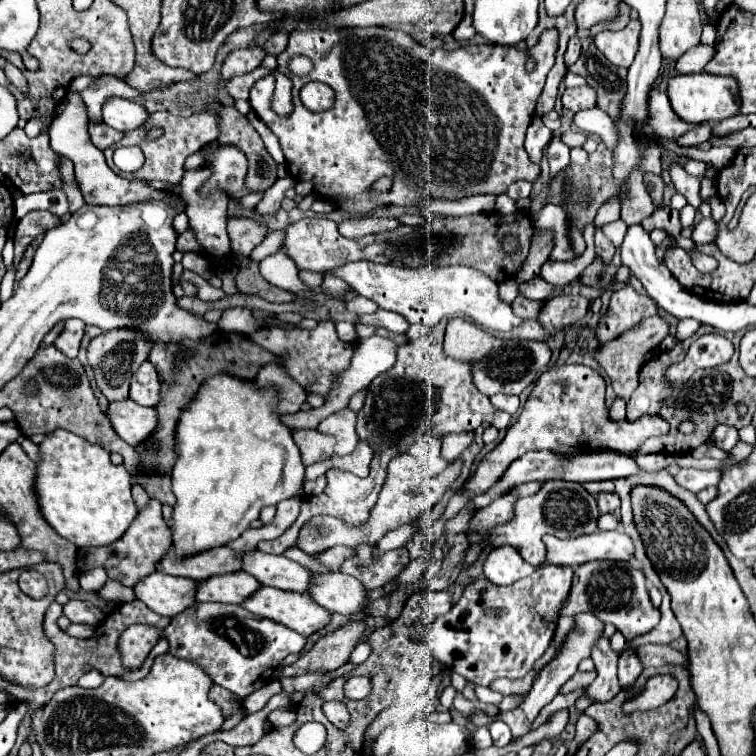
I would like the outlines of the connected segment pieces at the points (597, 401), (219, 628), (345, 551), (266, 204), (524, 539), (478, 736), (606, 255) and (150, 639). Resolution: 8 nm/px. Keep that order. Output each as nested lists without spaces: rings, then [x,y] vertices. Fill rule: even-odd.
[[[583,364],[553,366],[539,376],[523,406],[521,416],[513,426],[507,428],[505,438],[495,446],[495,450],[479,460],[475,474],[461,488],[461,496],[469,502],[475,496],[485,494],[491,484],[501,480],[505,468],[509,468],[517,456],[523,456],[529,450],[551,450],[557,454],[589,454],[597,450],[613,450],[633,456],[647,438],[667,434],[667,430],[669,424],[661,416],[643,416],[635,422],[611,420],[605,406],[605,380],[597,370]]]
[[[195,602],[193,608],[171,618],[163,630],[169,640],[169,654],[185,658],[205,670],[209,678],[237,694],[249,696],[253,690],[271,680],[273,670],[293,652],[301,652],[307,638],[289,630],[287,626],[249,614],[239,604],[213,604]]]
[[[337,546],[337,548],[329,548],[329,550],[325,550],[325,552],[317,554],[317,556],[313,556],[313,558],[315,558],[317,562],[321,562],[321,564],[325,564],[325,566],[333,568],[333,570],[337,570],[337,568],[341,566],[341,562],[343,562],[345,558],[353,556],[353,554],[355,554],[355,552],[353,552],[351,548]]]
[[[285,176],[285,178],[279,178],[265,194],[263,194],[263,200],[255,206],[255,212],[265,216],[265,214],[277,214],[281,207],[281,201],[285,197],[285,192],[289,188],[295,186],[295,180],[291,176]]]
[[[545,480],[541,484],[541,492],[533,496],[519,496],[513,506],[513,518],[501,526],[495,526],[489,532],[489,546],[511,544],[519,550],[521,558],[525,558],[531,566],[541,566],[545,560],[545,546],[541,542],[543,534],[555,536],[583,536],[597,532],[597,502],[595,498],[575,482],[565,480]]]
[[[487,726],[479,728],[479,730],[475,732],[475,748],[487,748],[487,746],[491,746],[491,744],[493,744],[493,740],[491,740],[489,728],[487,728]]]
[[[597,230],[594,236],[594,245],[595,252],[597,252],[597,256],[603,260],[603,264],[607,264],[607,262],[611,262],[613,260],[613,256],[615,256],[615,246],[613,246],[613,242],[607,238],[607,236],[603,236],[603,232],[601,230]]]
[[[143,624],[129,626],[119,640],[119,650],[123,654],[125,668],[141,666],[149,650],[155,646],[157,638],[159,638],[159,630],[153,626],[143,626]]]

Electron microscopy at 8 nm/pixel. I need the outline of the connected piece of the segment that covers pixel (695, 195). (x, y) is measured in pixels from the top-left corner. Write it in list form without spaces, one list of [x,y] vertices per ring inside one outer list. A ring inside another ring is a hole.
[[[673,166],[673,168],[671,168],[671,178],[673,178],[673,184],[675,184],[677,192],[681,192],[681,194],[687,198],[687,202],[689,202],[693,208],[699,210],[699,206],[701,206],[701,202],[703,202],[703,198],[701,198],[701,194],[699,194],[699,188],[701,188],[699,180],[693,178],[693,176],[689,176],[681,166]]]

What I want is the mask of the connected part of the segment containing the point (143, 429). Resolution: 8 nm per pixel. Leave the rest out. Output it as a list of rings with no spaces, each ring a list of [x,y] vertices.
[[[125,398],[121,402],[109,402],[105,414],[109,416],[109,422],[113,424],[117,436],[131,446],[143,442],[157,426],[155,410],[133,404],[131,398]]]

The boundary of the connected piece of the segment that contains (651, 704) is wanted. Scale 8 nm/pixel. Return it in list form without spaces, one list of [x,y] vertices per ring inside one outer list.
[[[669,674],[653,676],[645,682],[645,688],[639,694],[627,698],[621,708],[625,714],[657,710],[659,706],[663,706],[665,702],[669,702],[673,698],[675,690],[677,690],[677,680],[673,676],[669,676]]]

